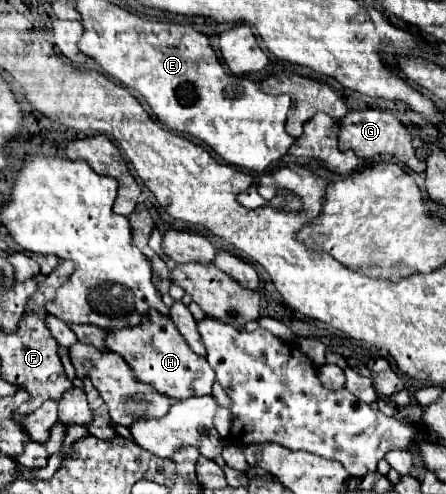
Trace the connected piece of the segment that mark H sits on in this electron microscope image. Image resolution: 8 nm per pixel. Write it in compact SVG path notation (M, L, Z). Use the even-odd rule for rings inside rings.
M153 309L137 327L111 329L105 343L109 351L119 353L131 365L135 377L141 383L153 385L159 393L169 395L171 399L187 399L211 393L211 385L215 383L215 373L209 367L207 359L193 353L183 335L177 331L175 323L171 319L165 319L161 313Z

